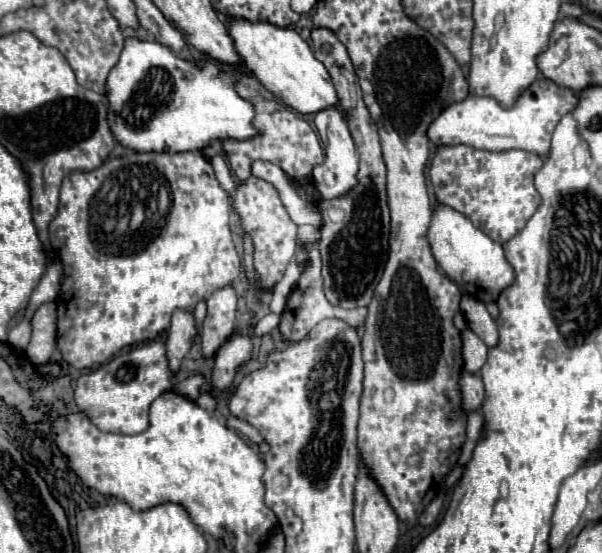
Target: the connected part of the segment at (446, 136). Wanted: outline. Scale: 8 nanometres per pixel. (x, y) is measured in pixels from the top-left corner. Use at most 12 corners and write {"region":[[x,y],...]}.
{"region":[[543,78],[513,108],[467,96],[427,128],[435,146],[549,154],[573,90]]}

